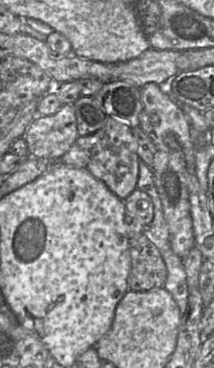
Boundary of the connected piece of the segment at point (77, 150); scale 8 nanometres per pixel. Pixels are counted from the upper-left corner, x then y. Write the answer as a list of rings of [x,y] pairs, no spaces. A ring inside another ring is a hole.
[[[107,115],[105,124],[97,132],[79,136],[70,150],[59,162],[76,168],[87,169],[93,176],[102,180],[121,200],[125,200],[137,188],[139,178],[138,144],[132,128],[125,122]]]

